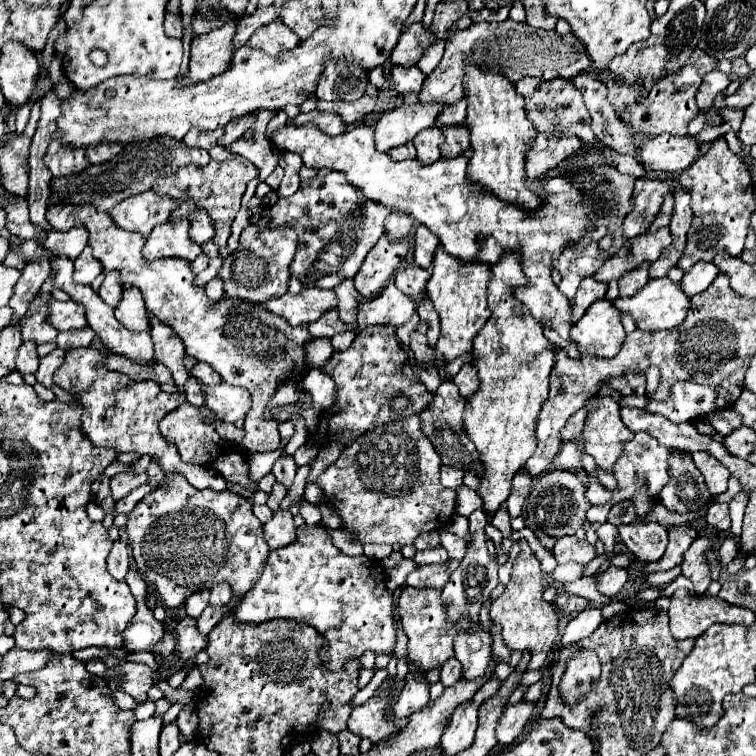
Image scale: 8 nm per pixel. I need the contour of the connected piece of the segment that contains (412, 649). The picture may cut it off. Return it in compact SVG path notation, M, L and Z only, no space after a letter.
M404 587L398 599L398 615L402 621L404 633L408 635L410 661L418 661L428 671L434 667L442 667L452 657L452 635L458 635L458 631L456 627L452 627L452 623L448 623L448 617L444 615L440 589Z

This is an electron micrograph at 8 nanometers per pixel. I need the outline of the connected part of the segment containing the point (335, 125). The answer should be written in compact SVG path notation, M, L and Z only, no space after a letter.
M310 111L310 113L300 113L296 119L290 119L292 125L304 125L304 123L314 123L324 131L326 135L342 135L348 125L340 119L340 115L332 111Z

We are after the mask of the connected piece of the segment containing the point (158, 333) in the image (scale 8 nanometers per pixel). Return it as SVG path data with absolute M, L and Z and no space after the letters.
M152 319L152 341L154 341L154 351L156 351L156 361L166 365L178 387L184 387L186 379L188 379L188 371L184 369L184 345L180 343L180 337L174 335L172 329L168 329L168 325L164 323L156 323L156 319Z

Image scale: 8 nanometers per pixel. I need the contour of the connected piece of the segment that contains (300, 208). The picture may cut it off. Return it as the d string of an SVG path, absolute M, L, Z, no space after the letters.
M330 171L326 177L304 179L300 189L290 197L280 197L276 205L270 207L270 227L294 227L298 233L298 251L292 261L292 275L302 281L304 287L320 287L320 289L334 289L342 279L352 279L360 269L366 253L376 245L380 235L384 233L384 219L390 215L390 209L366 199L350 187L344 173Z

